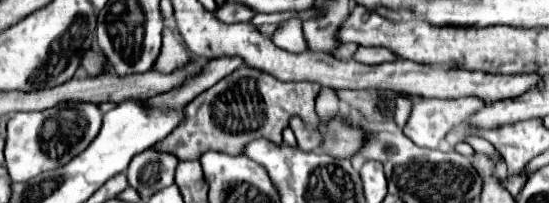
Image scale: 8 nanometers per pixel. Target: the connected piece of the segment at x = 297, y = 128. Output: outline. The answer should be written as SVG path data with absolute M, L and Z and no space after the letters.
M293 117L291 119L291 129L293 129L293 133L297 137L297 143L299 143L299 147L303 151L319 151L321 149L321 141L319 141L321 139L321 133L317 133L313 129L307 129L301 123L301 119Z

